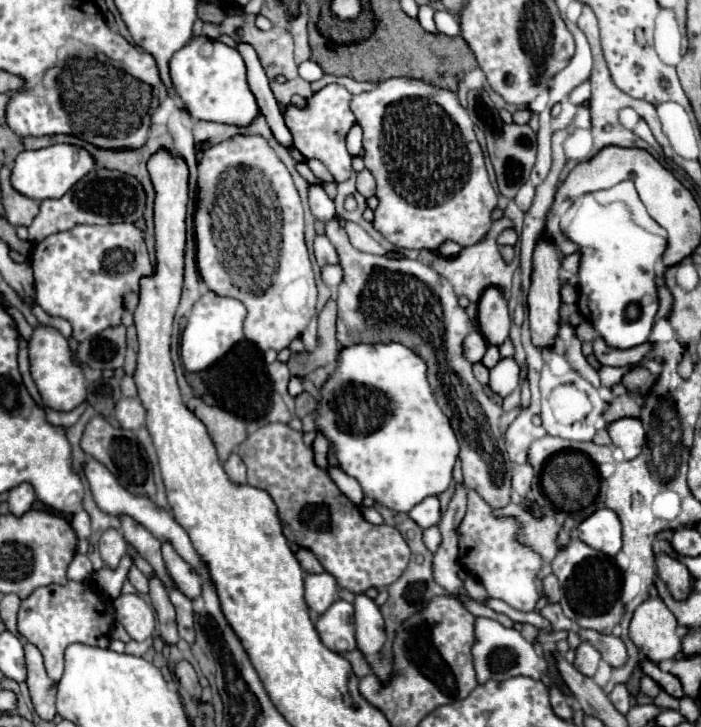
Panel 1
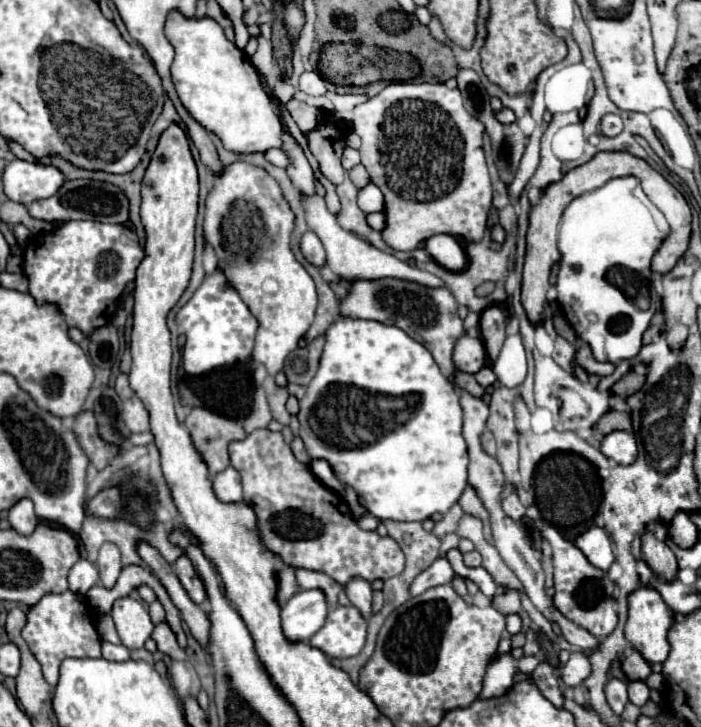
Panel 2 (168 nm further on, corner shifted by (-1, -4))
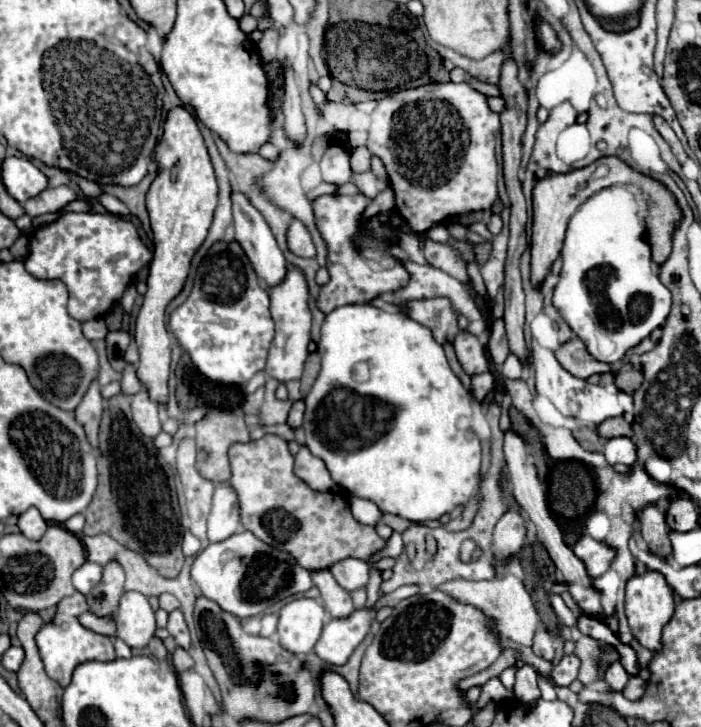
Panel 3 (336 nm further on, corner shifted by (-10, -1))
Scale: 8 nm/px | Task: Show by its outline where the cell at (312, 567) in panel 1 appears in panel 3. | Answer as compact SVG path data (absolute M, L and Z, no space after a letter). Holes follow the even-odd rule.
M328 569L322 571L312 571L312 581L314 585L320 589L322 593L322 603L326 607L326 611L330 613L332 619L340 619L340 617L348 617L354 613L354 603L352 597L346 589L342 589L330 575Z

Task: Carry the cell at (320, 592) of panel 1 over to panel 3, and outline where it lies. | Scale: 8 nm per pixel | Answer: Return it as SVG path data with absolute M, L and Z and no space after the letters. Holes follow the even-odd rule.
M296 599L284 605L278 613L280 645L294 653L310 653L320 637L326 611L316 599Z

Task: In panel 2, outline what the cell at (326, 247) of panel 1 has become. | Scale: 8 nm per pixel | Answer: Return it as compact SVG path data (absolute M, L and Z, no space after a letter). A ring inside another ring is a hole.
M309 230L305 232L303 240L301 240L301 252L303 256L313 264L313 266L325 266L327 258L325 258L325 250L323 250L323 244L319 242L319 238Z

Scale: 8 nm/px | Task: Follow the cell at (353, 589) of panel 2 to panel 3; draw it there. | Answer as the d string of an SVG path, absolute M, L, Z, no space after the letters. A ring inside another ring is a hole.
M352 557L342 559L330 565L328 571L346 591L354 591L358 587L368 585L368 563L362 559L352 559Z

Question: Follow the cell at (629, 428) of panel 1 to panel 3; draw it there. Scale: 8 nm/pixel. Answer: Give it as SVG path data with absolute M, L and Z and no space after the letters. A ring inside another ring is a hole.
M616 437L608 439L604 447L604 457L608 465L628 465L632 467L636 463L636 445L628 437Z

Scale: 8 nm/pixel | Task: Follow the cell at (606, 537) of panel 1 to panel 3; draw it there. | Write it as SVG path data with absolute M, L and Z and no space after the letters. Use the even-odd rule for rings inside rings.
M580 537L572 551L584 563L590 577L600 577L616 555L610 547L600 541L594 541L592 537Z

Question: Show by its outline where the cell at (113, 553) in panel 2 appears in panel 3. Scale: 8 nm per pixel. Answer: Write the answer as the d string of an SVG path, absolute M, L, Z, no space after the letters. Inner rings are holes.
M118 563L104 567L102 581L86 595L90 613L96 617L112 617L118 609L118 599L124 593L124 571Z

